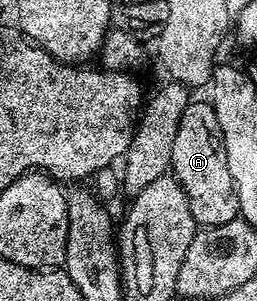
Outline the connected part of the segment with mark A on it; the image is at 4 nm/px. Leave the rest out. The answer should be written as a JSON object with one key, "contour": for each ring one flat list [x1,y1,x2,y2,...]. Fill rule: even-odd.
{"contour":[[194,99,183,110,171,151,171,175,181,184,191,206,191,214,201,228,223,226,223,222,238,219,241,207,227,166,225,144,221,141,219,118,208,99]]}

